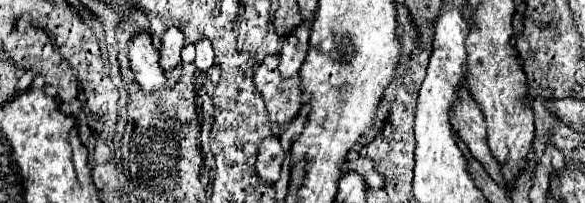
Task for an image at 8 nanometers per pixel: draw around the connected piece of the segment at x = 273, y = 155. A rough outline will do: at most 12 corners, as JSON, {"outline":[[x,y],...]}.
{"outline":[[278,137],[258,147],[256,173],[264,185],[280,179],[286,153]]}

